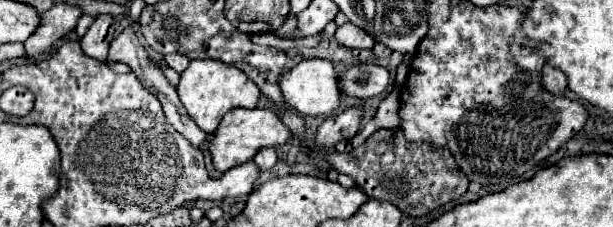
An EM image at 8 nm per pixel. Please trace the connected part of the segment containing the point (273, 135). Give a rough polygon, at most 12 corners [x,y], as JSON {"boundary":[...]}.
{"boundary":[[231,109],[209,151],[219,171],[281,147],[291,131],[271,109]]}

